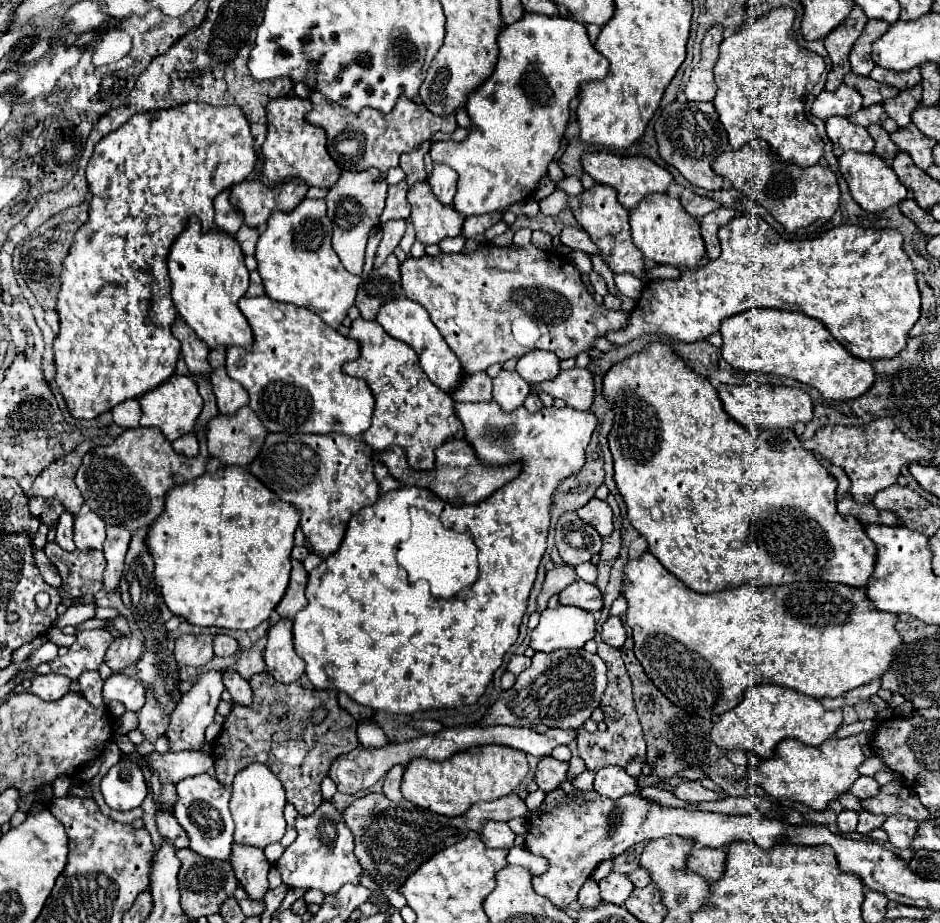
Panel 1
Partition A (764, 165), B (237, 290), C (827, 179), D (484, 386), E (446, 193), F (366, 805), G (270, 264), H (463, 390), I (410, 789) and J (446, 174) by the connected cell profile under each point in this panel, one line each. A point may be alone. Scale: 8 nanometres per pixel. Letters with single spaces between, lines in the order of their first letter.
A C
B
D H
E J
F
G
I

